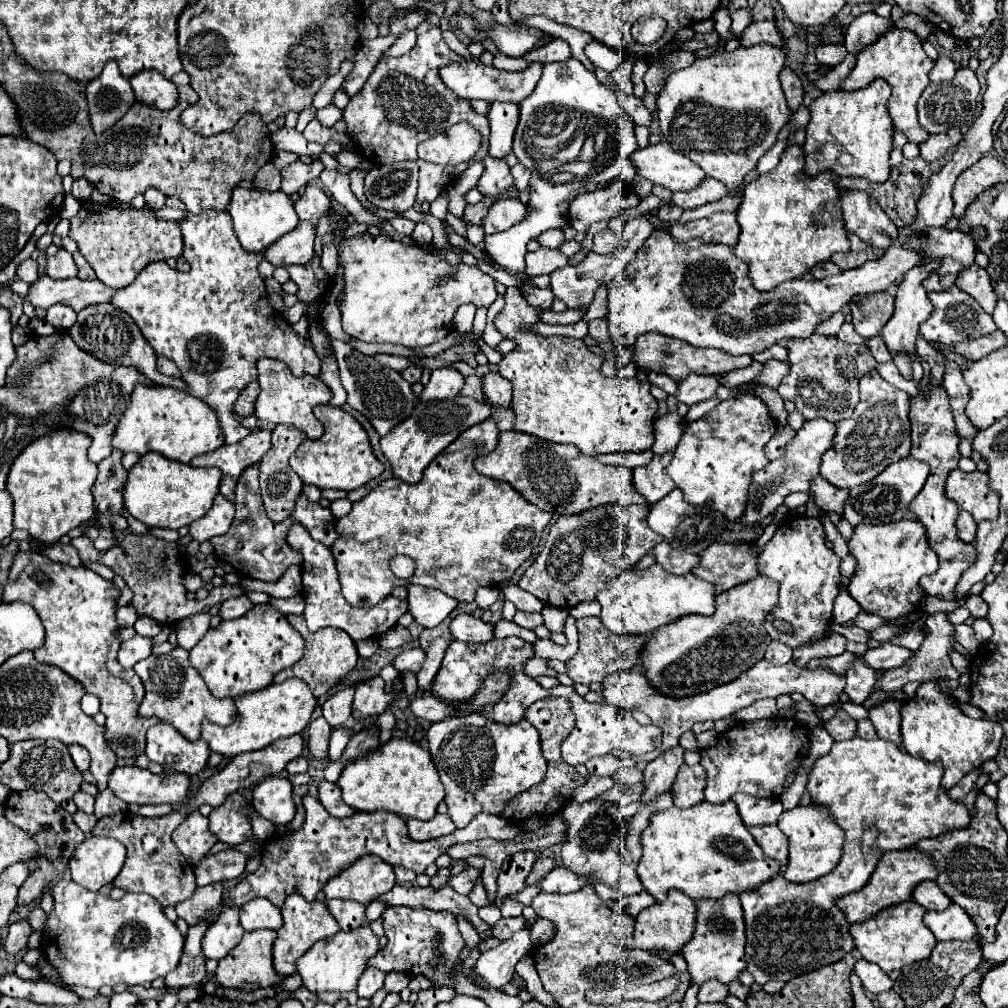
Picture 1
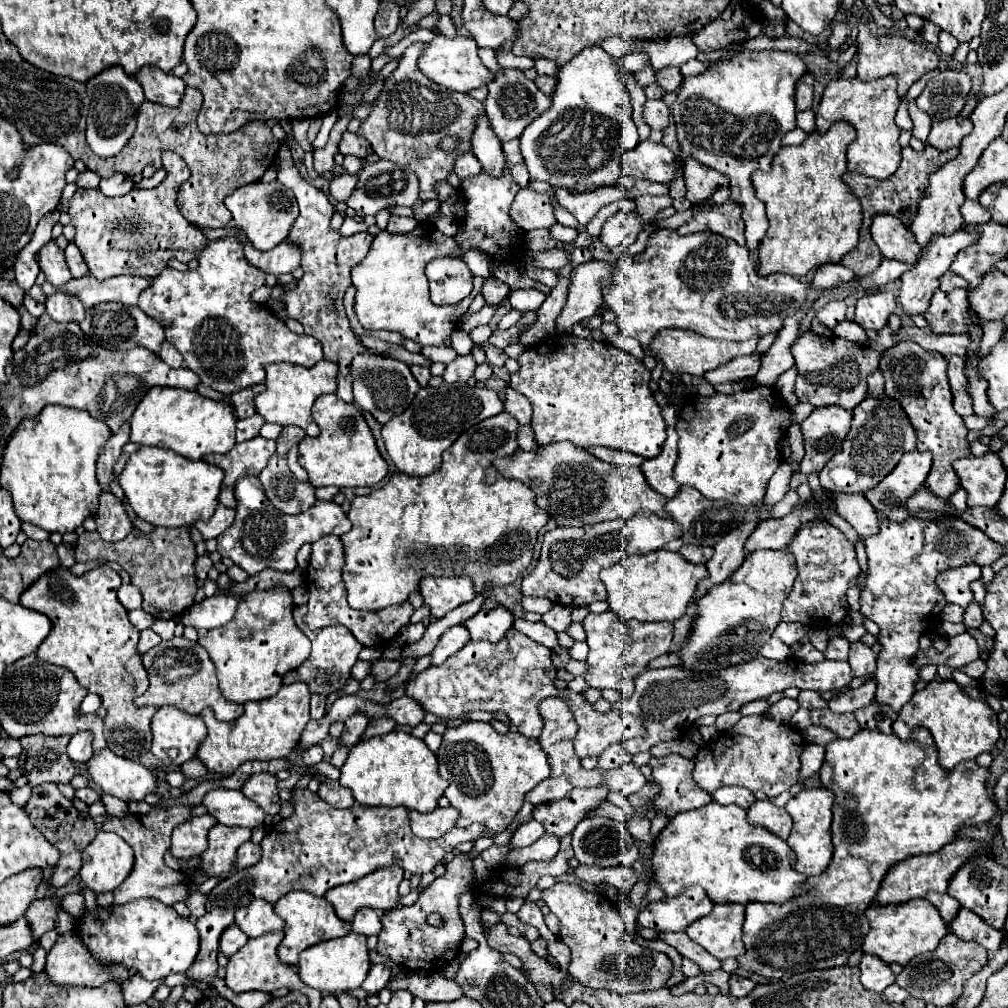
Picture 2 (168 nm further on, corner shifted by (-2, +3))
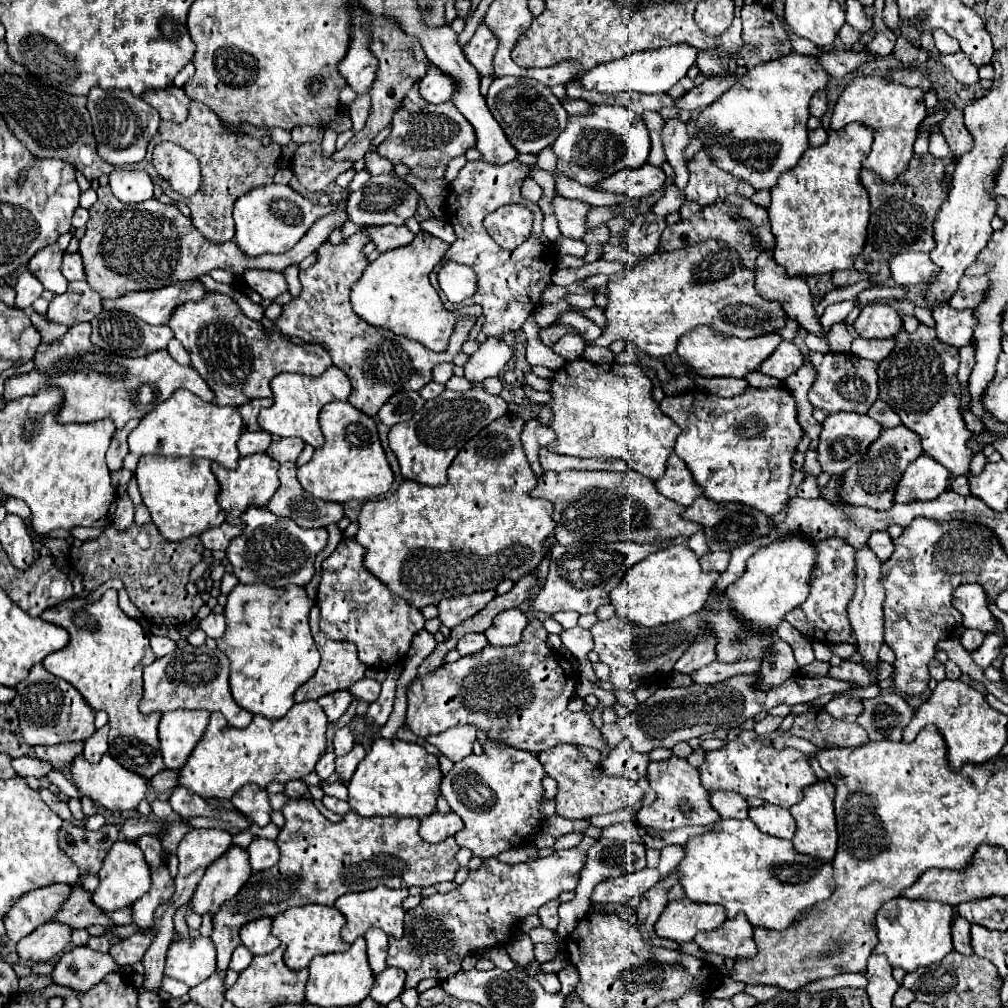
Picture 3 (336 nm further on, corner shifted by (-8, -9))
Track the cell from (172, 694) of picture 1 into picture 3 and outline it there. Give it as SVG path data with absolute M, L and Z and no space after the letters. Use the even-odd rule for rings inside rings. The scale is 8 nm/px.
M188 644L186 648L176 648L144 668L144 700L140 702L140 712L170 712L178 708L208 712L218 710L234 728L246 728L252 722L252 714L240 708L230 694L228 658L218 648L210 650L208 646L194 648Z

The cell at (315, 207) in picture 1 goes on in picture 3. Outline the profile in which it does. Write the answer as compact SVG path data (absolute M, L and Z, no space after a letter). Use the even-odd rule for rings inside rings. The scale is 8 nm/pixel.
M358 232L358 236L352 236L348 240L344 240L342 244L334 246L330 242L324 242L318 250L316 250L316 262L300 272L300 282L302 282L302 294L298 298L294 298L292 302L288 302L284 306L284 312L280 316L280 320L276 320L278 332L284 332L288 336L298 336L306 342L312 344L320 344L322 348L328 350L328 354L332 356L334 366L338 366L340 370L346 372L346 376L352 382L352 394L348 398L348 402L358 408L360 412L368 414L368 416L376 416L376 412L380 410L380 406L396 392L396 390L420 390L424 384L428 384L432 380L432 368L440 362L452 362L454 356L462 350L462 344L468 340L468 332L474 326L472 318L462 318L456 326L454 336L450 338L450 344L446 348L446 352L442 354L434 354L430 350L426 350L424 346L420 346L418 342L412 342L404 336L396 336L388 330L378 330L368 326L364 320L360 320L356 316L356 312L350 306L350 290L352 284L360 280L364 268L368 266L368 258L362 252L362 248L368 244L368 236L364 236L364 232Z

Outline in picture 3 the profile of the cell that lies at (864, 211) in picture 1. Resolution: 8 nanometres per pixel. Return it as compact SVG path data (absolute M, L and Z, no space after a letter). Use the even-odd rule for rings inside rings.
M900 252L888 258L892 280L898 286L924 284L932 274L936 274L936 264L924 252Z

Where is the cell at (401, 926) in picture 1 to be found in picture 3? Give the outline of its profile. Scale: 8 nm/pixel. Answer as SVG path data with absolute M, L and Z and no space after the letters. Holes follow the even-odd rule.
M584 836L584 840L572 850L560 850L546 858L526 860L522 864L502 864L496 858L484 860L478 870L468 872L468 878L462 886L446 894L434 894L434 896L422 898L422 902L414 910L406 912L404 936L400 940L396 940L394 936L390 938L386 964L402 968L406 972L406 988L414 988L424 978L436 978L442 982L450 974L460 972L460 964L470 952L478 948L490 948L490 946L508 942L510 936L514 936L514 928L518 922L522 922L530 914L536 914L542 904L546 904L552 898L558 898L562 890L574 890L580 878L580 870L584 866L586 850L594 842L596 842L594 838Z

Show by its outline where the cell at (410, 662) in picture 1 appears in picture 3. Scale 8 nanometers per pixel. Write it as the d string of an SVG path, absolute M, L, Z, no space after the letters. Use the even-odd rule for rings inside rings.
M362 678L358 680L352 688L348 688L356 700L366 700L366 702L374 702L380 694L380 682L372 680L372 678Z

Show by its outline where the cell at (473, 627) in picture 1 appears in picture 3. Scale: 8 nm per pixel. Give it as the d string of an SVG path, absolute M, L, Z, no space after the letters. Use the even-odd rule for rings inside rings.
M504 610L494 618L492 626L484 632L490 646L514 646L520 642L520 634L526 628L528 620L522 610Z

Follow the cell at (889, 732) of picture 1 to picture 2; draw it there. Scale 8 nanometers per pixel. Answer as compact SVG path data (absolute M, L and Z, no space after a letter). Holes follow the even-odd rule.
M916 516L902 522L882 520L880 532L866 538L864 544L868 554L868 576L860 594L860 612L878 624L878 642L882 646L880 654L876 656L878 668L874 672L876 700L890 704L894 712L898 712L912 698L914 686L920 678L918 666L912 664L914 656L918 654L918 640L936 626L936 604L938 622L940 612L946 606L946 600L934 582L936 576L948 568L958 568L972 562L978 566L990 566L1004 554L1004 548L956 516L942 520L926 520Z

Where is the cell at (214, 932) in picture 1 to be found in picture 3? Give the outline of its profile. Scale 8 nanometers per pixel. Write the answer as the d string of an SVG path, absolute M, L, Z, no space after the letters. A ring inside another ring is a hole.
M242 944L234 950L232 954L232 960L230 960L230 970L236 970L236 972L242 972L248 968L248 964L252 962L252 952L248 952L248 948L244 948Z

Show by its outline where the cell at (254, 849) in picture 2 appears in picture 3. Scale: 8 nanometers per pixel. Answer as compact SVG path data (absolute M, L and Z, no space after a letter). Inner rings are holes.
M254 838L252 844L248 846L248 854L250 854L250 864L252 864L254 872L272 868L280 858L280 850L278 850L276 842L264 840L264 838Z

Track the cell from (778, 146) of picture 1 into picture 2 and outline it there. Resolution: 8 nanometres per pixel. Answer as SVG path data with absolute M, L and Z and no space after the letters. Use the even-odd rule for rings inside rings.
M794 128L792 132L788 132L788 134L784 136L782 144L784 144L784 146L794 146L794 144L802 144L806 138L808 138L808 132L804 132L802 128Z

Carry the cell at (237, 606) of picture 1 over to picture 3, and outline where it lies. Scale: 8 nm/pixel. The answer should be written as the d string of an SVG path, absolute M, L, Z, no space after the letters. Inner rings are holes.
M210 614L204 620L200 620L200 628L206 632L208 638L218 640L226 632L226 616L224 614Z

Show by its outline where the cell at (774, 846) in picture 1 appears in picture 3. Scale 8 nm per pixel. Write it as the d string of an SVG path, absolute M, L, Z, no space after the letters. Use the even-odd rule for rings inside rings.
M774 804L750 808L748 818L752 818L752 822L764 834L770 834L776 838L788 838L788 840L792 840L796 834L796 822L786 808L778 808Z

